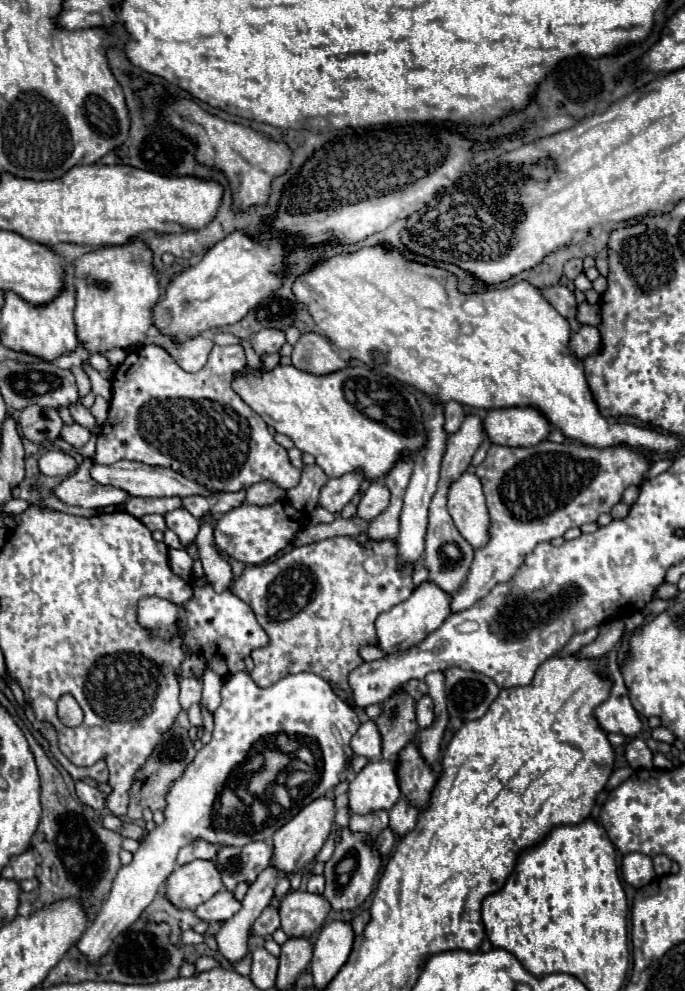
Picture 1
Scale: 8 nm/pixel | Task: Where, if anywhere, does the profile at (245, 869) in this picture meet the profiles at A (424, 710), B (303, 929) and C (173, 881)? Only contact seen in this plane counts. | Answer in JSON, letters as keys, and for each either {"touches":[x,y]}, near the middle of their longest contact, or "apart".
{"A":"apart","B":"apart","C":{"touches":[219,873]}}

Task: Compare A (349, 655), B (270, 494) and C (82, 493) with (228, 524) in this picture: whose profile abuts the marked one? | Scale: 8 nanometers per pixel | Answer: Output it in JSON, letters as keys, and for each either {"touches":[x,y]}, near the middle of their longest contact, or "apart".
{"A":{"touches":[263,562]},"B":{"touches":[263,506]},"C":"apart"}

